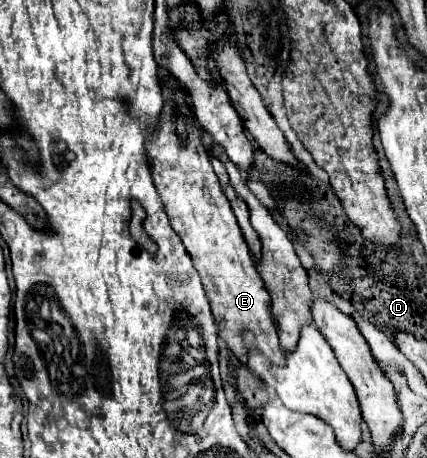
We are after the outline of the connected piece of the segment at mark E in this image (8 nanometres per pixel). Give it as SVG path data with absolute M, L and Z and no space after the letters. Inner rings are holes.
M162 78L162 92L166 98L164 104L164 124L150 138L148 158L152 164L152 178L164 202L164 208L170 216L172 228L180 234L188 254L196 270L202 276L202 284L206 296L212 306L214 318L224 318L224 326L220 328L220 338L224 338L226 346L236 354L242 366L246 366L248 346L242 342L242 332L248 328L256 334L256 342L252 350L262 352L270 358L270 362L284 366L284 352L280 348L276 326L270 314L270 298L264 290L264 282L254 266L254 260L248 254L248 244L244 242L242 230L236 222L232 206L224 196L218 176L212 170L210 156L200 142L200 130L196 124L188 128L188 144L182 148L180 138L174 126L174 102L170 98L170 90Z

